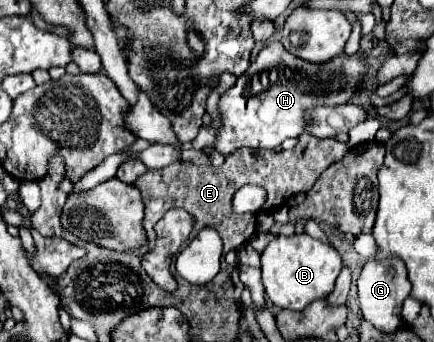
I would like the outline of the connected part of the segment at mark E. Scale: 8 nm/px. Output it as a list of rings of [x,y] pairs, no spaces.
[[[299,135],[297,145],[289,151],[267,151],[267,149],[251,149],[251,147],[241,147],[235,153],[225,157],[225,163],[221,167],[197,167],[191,163],[175,161],[159,171],[147,171],[141,175],[141,179],[135,181],[137,189],[143,195],[145,201],[145,219],[143,227],[147,231],[147,237],[153,245],[153,235],[155,235],[155,223],[165,215],[165,211],[173,207],[185,209],[193,221],[195,221],[195,235],[199,233],[201,227],[217,227],[225,253],[229,249],[241,247],[245,241],[251,239],[255,233],[257,225],[257,213],[247,213],[247,215],[237,215],[231,211],[231,197],[235,191],[247,183],[251,185],[261,185],[267,189],[267,201],[261,211],[273,213],[277,211],[283,203],[287,203],[293,195],[305,193],[313,187],[315,179],[333,163],[343,159],[343,155],[349,151],[347,143],[341,143],[337,139],[317,139],[313,135]]]

